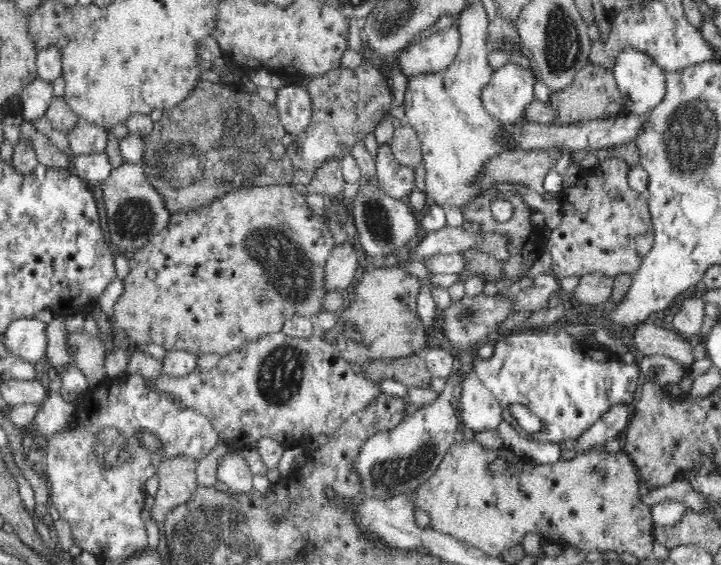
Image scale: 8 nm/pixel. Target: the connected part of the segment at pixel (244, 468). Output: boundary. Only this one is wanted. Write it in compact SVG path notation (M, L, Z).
M237 452L227 454L218 461L217 480L234 492L252 492L252 472L248 461Z

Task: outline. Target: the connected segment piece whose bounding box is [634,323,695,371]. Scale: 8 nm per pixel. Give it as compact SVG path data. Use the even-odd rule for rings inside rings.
M654 324L638 325L634 332L636 340L635 353L641 356L666 356L679 362L687 371L693 366L695 359L693 347L668 326L658 327Z

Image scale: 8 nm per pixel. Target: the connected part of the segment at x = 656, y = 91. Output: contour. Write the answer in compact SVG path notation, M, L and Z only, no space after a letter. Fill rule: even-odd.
M626 45L616 56L616 64L612 66L618 90L621 92L624 108L629 114L642 115L650 113L660 104L666 92L666 75L659 64L649 55L640 52L634 45Z

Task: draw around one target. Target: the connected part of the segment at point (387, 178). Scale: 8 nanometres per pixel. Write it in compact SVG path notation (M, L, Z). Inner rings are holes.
M389 144L379 145L375 157L377 184L388 196L406 201L410 192L416 186L414 183L414 168L402 166Z

